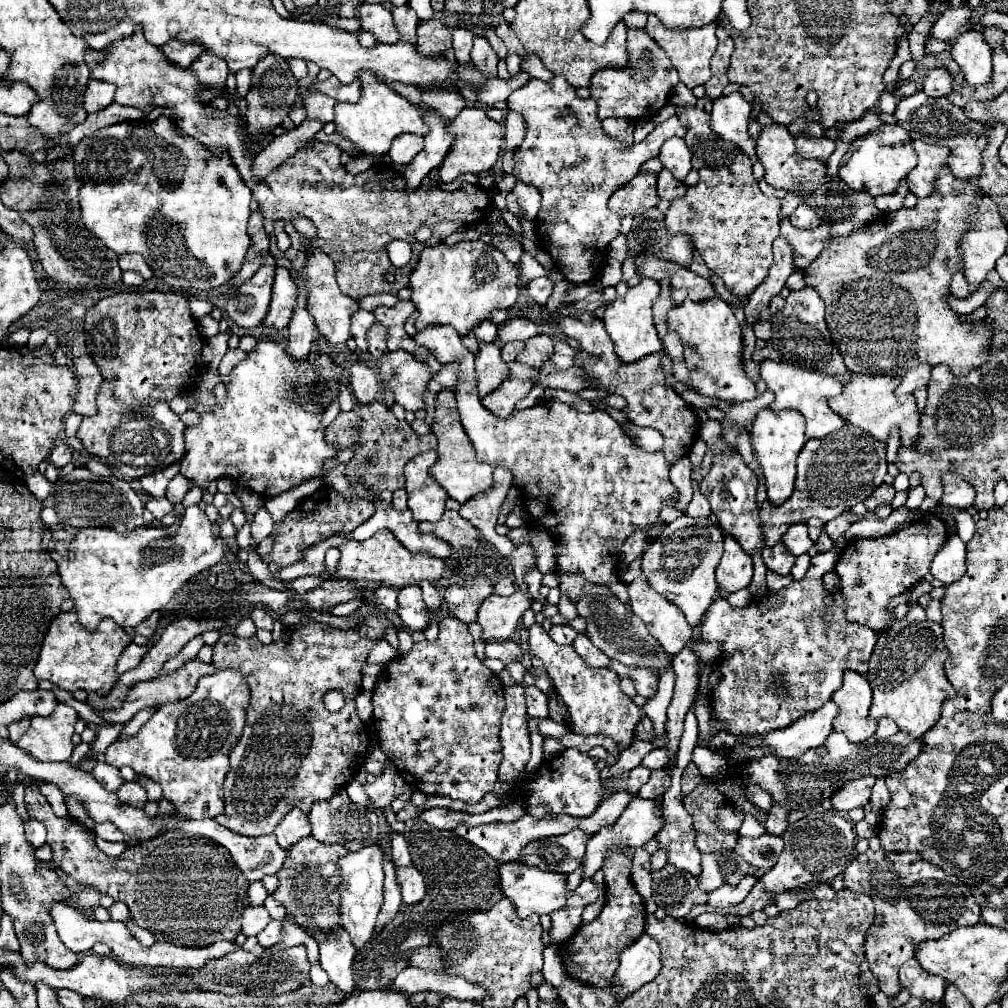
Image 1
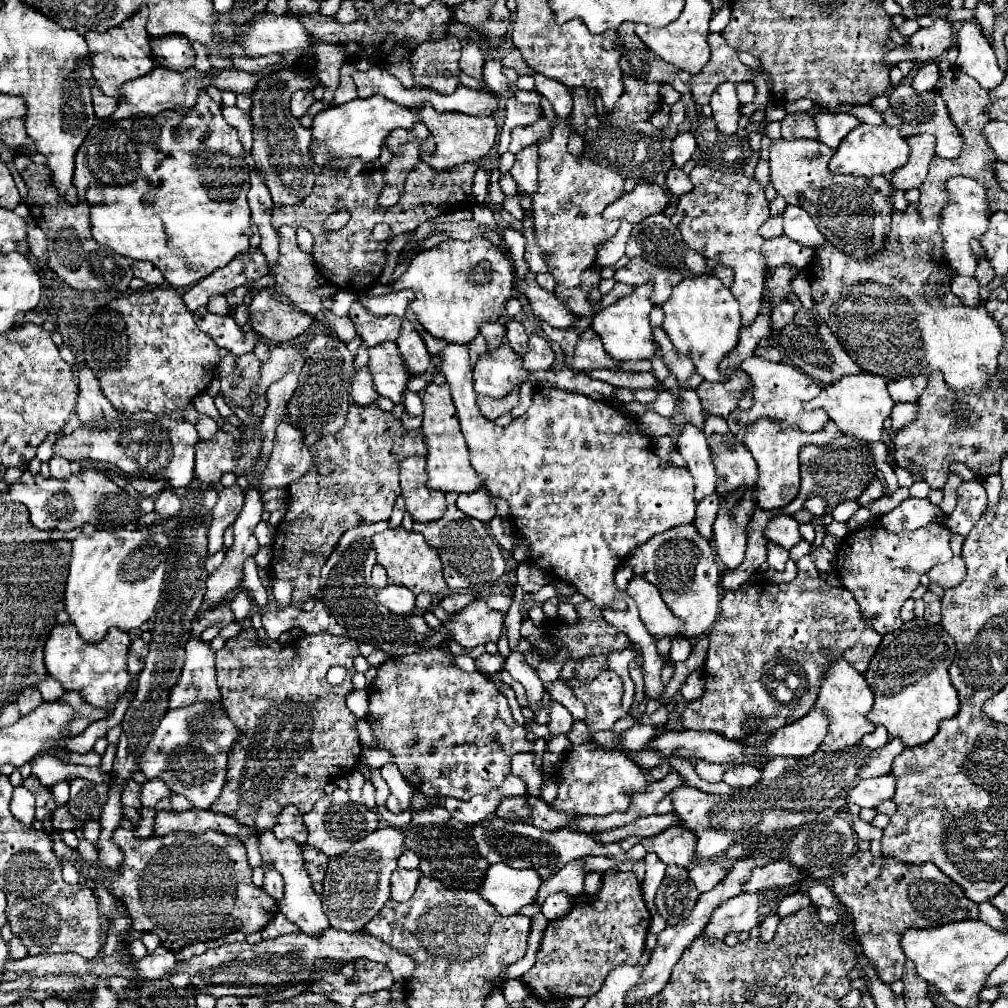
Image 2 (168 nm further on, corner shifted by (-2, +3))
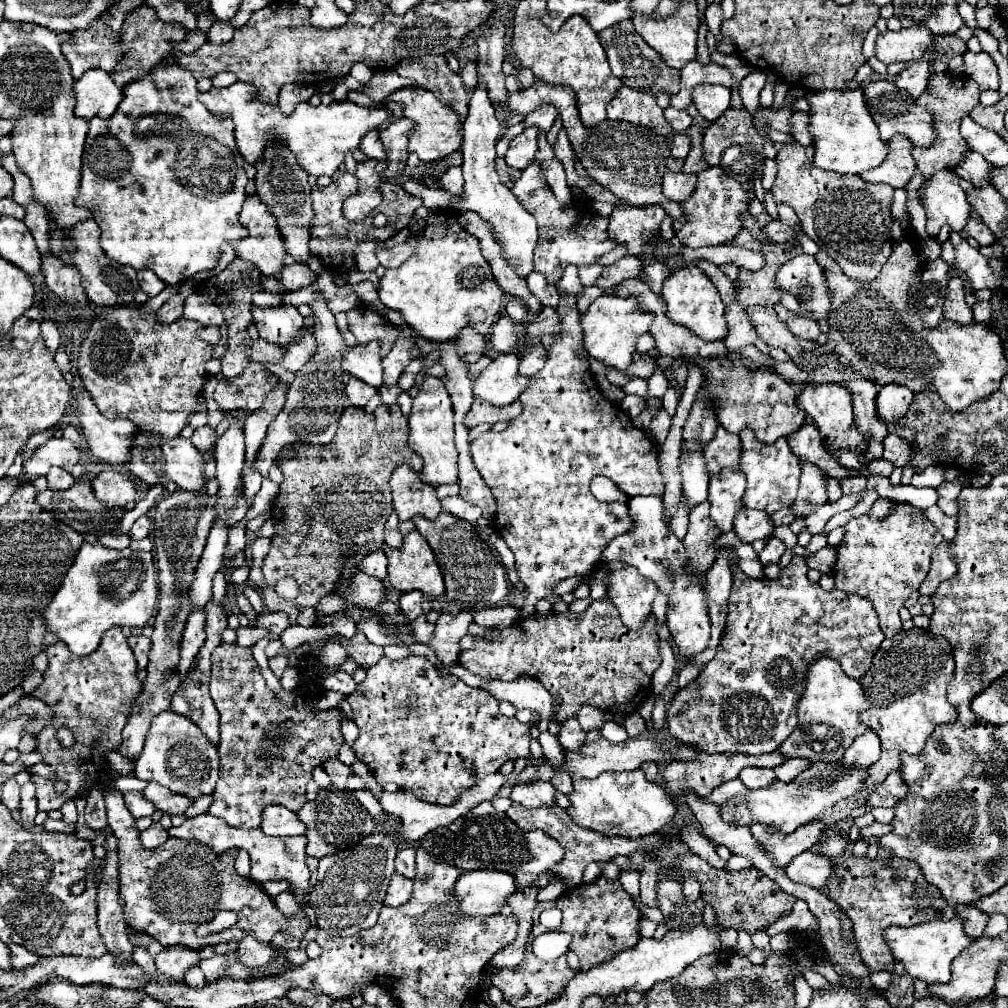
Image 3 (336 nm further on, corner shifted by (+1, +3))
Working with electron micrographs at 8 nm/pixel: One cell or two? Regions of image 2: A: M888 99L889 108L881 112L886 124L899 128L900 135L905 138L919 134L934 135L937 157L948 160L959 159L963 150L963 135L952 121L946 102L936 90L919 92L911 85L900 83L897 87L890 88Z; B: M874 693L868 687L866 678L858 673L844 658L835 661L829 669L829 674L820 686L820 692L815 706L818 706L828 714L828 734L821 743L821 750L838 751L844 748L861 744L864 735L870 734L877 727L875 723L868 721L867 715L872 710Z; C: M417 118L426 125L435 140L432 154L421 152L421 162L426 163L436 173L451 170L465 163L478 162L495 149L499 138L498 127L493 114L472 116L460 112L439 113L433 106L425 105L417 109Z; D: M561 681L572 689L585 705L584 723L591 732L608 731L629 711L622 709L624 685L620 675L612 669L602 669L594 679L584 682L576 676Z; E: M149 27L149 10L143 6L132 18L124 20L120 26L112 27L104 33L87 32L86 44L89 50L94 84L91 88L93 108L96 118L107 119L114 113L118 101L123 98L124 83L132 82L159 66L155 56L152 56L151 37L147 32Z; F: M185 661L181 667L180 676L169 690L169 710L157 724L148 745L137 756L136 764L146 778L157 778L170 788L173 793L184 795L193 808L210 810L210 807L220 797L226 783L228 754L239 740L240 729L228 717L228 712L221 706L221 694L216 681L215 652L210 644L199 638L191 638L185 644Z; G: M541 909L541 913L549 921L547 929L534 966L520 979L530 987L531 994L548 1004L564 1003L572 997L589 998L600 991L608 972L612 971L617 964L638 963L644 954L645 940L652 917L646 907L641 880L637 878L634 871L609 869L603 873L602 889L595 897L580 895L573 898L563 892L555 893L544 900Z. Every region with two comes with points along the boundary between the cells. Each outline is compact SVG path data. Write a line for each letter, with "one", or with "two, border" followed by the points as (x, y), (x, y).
A: one
B: one
C: one
D: one
E: two, border (94, 83), (106, 94), (118, 100)
F: two, border (220, 702), (211, 699), (196, 700), (187, 705), (169, 709)
G: two, border (574, 898), (571, 908), (565, 914), (549, 922)

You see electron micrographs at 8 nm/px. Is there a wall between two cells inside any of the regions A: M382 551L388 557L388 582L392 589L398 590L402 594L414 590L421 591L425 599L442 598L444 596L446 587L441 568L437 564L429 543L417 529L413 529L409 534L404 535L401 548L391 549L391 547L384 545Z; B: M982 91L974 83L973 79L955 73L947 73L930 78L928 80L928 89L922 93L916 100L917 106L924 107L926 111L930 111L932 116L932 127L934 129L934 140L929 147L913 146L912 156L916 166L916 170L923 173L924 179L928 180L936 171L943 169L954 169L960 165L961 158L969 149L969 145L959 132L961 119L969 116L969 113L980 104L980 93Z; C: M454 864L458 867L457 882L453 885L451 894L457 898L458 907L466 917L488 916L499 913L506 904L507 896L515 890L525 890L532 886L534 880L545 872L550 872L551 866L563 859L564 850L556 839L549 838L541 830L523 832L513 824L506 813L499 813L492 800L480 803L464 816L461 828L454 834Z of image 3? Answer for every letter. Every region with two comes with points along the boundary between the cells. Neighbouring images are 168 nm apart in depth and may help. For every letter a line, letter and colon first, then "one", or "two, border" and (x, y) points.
A: one
B: one
C: two, border (459, 872), (476, 869), (501, 870), (508, 872), (512, 876), (517, 888)

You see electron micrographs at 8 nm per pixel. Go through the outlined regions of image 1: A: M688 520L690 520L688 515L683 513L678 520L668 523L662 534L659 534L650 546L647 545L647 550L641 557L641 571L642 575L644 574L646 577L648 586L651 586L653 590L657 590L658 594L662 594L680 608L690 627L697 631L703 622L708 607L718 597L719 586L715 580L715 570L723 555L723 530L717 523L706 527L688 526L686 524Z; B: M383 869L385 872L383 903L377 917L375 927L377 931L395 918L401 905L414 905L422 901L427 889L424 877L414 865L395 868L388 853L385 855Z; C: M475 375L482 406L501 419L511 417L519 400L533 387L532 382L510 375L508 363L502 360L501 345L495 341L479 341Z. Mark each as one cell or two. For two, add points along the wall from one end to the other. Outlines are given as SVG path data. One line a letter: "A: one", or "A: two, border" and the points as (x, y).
A: one
B: two, border (396, 868), (395, 879), (399, 886), (401, 902), (403, 904)
C: two, border (509, 376), (496, 389), (480, 398)

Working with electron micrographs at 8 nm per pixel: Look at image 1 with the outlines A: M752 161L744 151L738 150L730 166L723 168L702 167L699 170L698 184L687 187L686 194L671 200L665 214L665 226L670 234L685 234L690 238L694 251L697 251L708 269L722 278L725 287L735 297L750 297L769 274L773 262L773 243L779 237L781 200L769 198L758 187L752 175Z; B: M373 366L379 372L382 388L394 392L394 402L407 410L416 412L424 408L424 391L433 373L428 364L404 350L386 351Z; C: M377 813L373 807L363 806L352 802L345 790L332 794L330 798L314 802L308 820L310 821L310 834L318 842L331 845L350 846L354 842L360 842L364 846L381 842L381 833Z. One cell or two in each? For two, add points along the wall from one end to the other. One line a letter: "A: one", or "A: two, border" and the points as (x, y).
A: one
B: one
C: one

